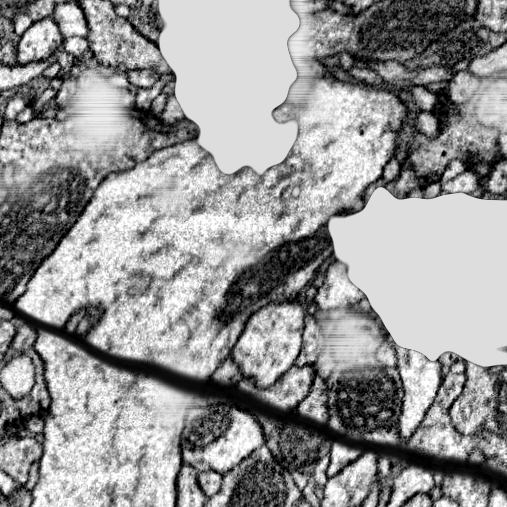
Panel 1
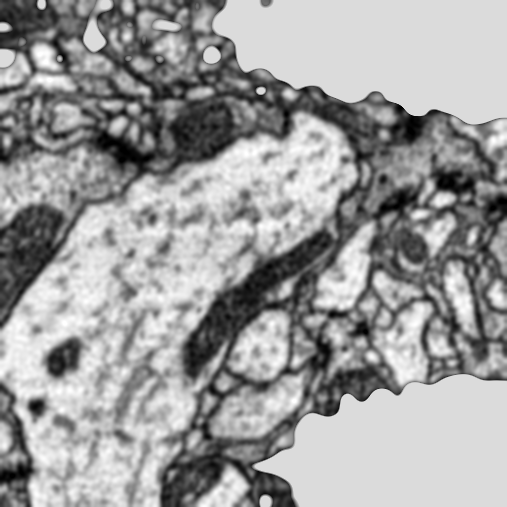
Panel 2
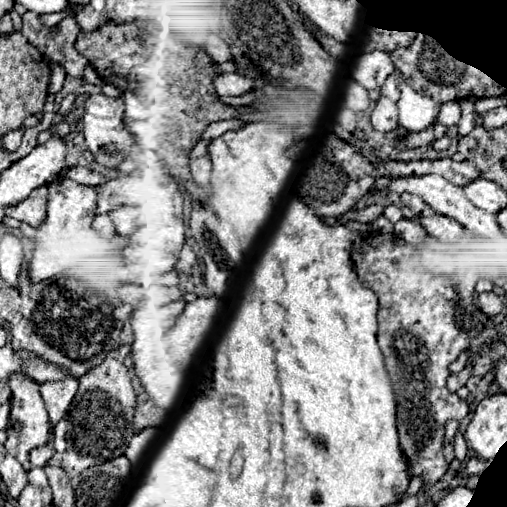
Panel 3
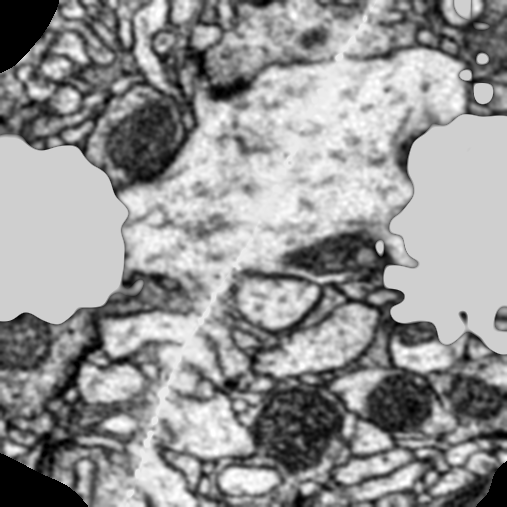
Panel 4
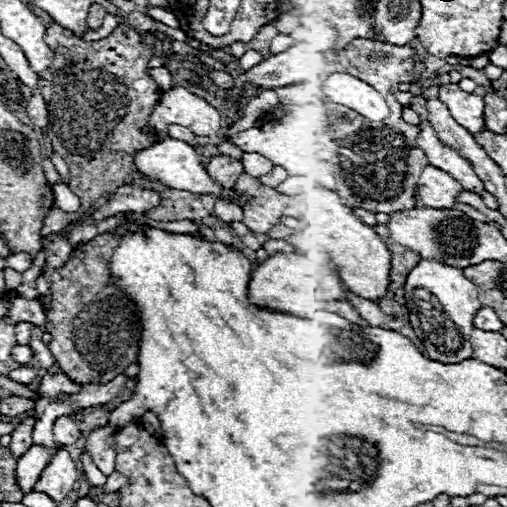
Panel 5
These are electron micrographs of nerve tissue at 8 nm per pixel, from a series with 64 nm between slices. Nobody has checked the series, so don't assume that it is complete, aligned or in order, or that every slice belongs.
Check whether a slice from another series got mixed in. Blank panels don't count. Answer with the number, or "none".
none

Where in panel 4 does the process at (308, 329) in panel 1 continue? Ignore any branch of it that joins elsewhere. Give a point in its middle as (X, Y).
(269, 341)

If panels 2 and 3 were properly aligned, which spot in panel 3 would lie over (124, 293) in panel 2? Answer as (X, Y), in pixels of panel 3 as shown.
(292, 349)

